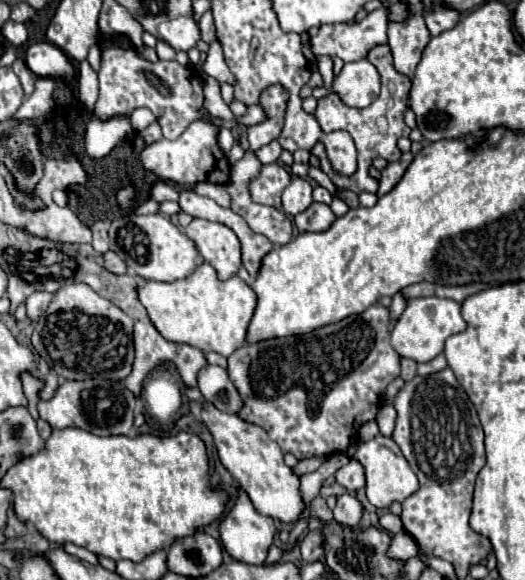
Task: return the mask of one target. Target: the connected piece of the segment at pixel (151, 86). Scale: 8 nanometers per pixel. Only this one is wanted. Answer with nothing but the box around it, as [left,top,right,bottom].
[94,36,206,138]

